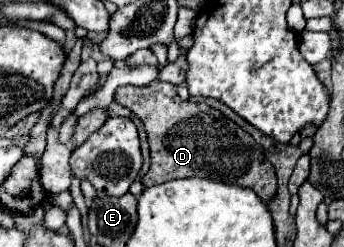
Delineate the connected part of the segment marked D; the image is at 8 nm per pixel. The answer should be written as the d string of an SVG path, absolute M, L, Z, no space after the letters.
M153 81L145 87L119 87L115 91L115 101L131 109L143 121L149 135L151 167L149 173L145 173L145 177L141 179L145 187L159 185L171 179L203 177L233 183L239 187L249 187L265 205L275 199L277 175L265 153L261 161L259 143L235 121L227 119L221 111L209 107L205 101L181 101L175 85L165 81Z

